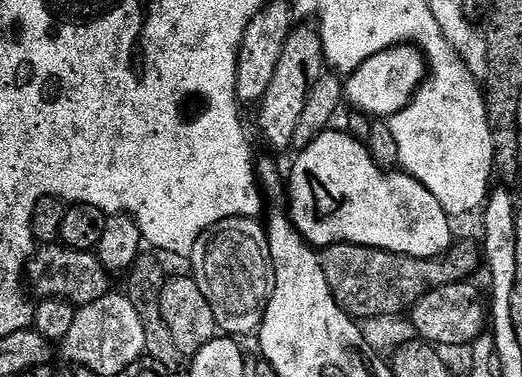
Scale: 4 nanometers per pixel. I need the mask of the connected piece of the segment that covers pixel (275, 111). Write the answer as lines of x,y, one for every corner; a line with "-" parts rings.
309,23
291,27
288,42
284,42
284,51
280,54
280,62
276,66
276,74
268,86
268,94
257,105
258,128
266,139
266,144
276,151
282,152
291,147
293,134
299,125
300,114
308,102
308,94
312,86
324,74
324,57
322,55
322,34
317,27
309,28

